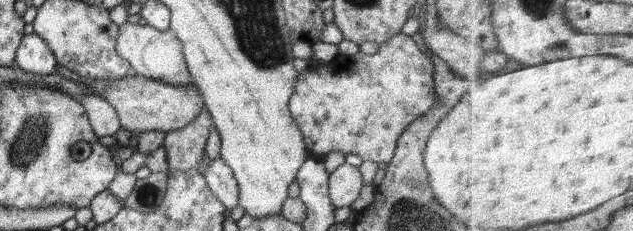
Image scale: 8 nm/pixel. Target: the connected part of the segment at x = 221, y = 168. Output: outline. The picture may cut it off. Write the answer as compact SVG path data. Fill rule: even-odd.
M221 157L209 162L209 168L205 169L203 177L209 190L227 209L237 207L239 203L237 181L234 179L232 169L221 160Z

